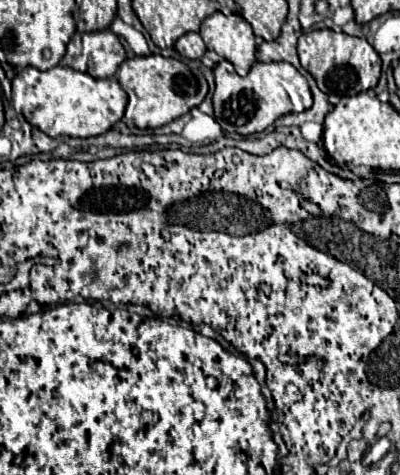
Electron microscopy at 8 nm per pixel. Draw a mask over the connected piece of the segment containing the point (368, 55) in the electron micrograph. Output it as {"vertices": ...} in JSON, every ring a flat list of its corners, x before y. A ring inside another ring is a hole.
{"vertices":[[332,29,306,31,298,37,298,57,302,67,312,73,320,91,326,95,358,95,362,91,374,89,380,79,382,61,364,37,352,37,346,33,336,33]]}

